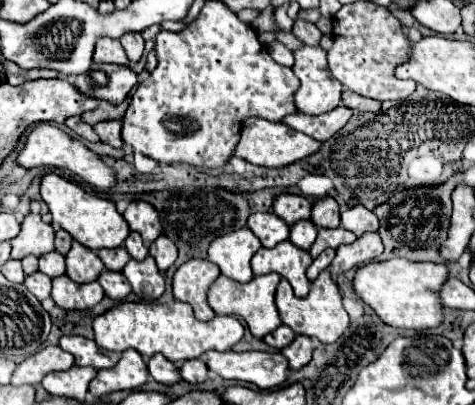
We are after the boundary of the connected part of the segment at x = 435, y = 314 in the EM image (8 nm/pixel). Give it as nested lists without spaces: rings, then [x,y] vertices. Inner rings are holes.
[[[388,259],[368,263],[356,271],[354,291],[368,303],[376,315],[398,329],[434,329],[444,321],[440,289],[448,279],[448,267],[442,263],[412,263],[406,259]]]

